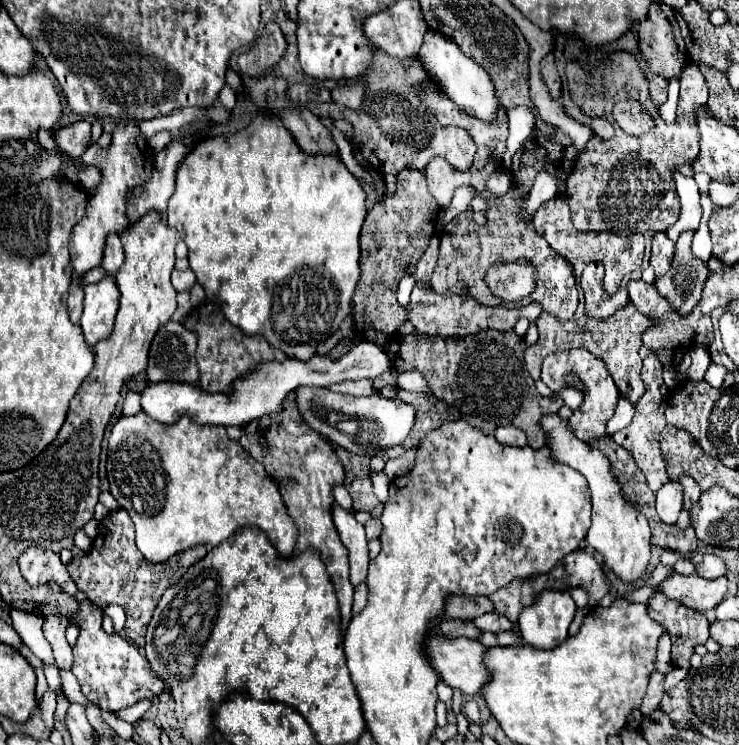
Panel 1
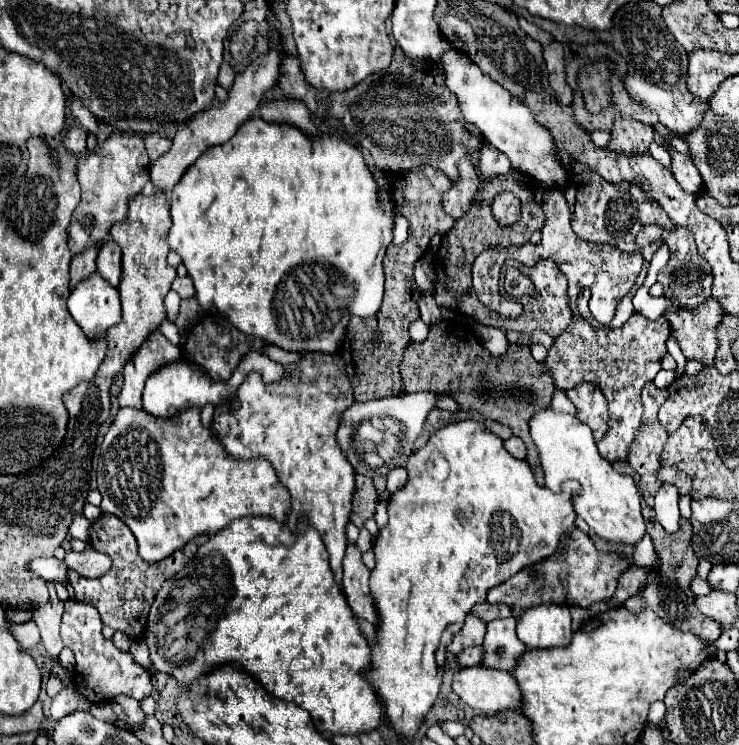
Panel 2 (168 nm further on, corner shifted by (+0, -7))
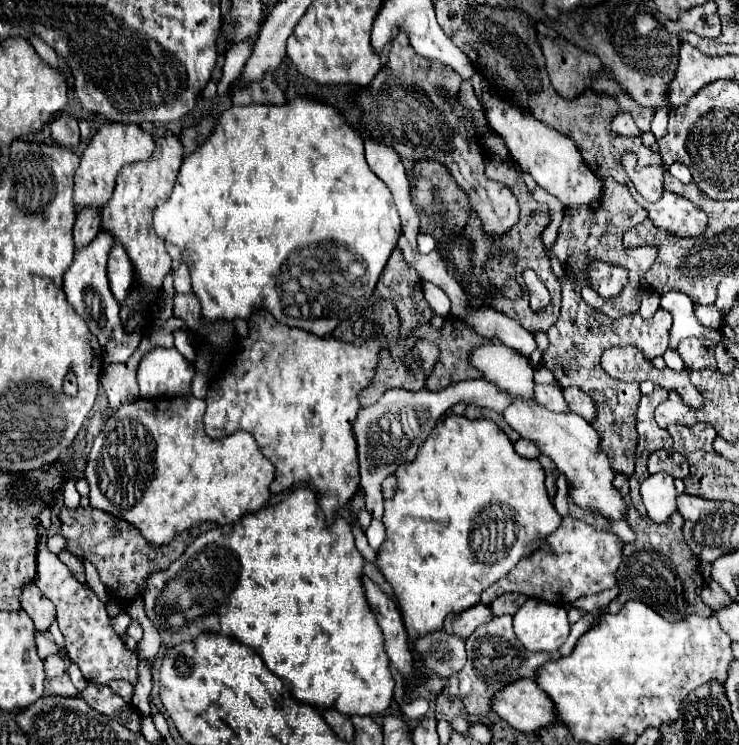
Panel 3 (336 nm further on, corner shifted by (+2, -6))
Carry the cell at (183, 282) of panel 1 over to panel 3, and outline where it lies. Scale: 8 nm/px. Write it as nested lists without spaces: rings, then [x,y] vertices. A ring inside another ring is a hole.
[[[181,264],[179,270],[173,272],[173,288],[177,294],[189,294],[191,292],[191,276],[187,264]]]

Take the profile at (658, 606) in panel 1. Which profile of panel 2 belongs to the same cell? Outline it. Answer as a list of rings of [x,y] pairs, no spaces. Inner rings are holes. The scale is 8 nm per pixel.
[[[643,505],[643,517],[645,517],[645,525],[647,525],[647,533],[651,535],[653,539],[653,545],[655,545],[655,553],[659,557],[659,567],[651,567],[651,573],[647,577],[647,585],[643,587],[643,591],[639,595],[633,595],[629,597],[623,607],[631,613],[637,613],[639,609],[645,609],[645,607],[651,607],[659,617],[663,619],[679,619],[681,625],[679,629],[683,631],[693,631],[697,635],[701,635],[701,639],[707,639],[707,641],[715,641],[719,635],[721,635],[721,625],[703,615],[697,605],[695,605],[695,595],[693,591],[689,589],[689,583],[691,579],[695,577],[697,573],[697,563],[699,563],[699,557],[695,555],[695,551],[691,549],[691,523],[689,519],[681,517],[681,527],[677,533],[665,533],[665,529],[655,521],[655,511],[649,509],[647,505]]]

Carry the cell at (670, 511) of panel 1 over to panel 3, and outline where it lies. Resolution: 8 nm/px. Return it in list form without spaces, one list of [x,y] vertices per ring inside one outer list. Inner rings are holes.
[[[659,472],[645,478],[641,484],[641,498],[647,508],[647,516],[653,522],[667,522],[667,518],[677,510],[677,492],[671,474]]]

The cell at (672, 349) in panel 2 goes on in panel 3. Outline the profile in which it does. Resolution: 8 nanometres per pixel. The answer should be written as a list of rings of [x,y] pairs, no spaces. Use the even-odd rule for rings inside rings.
[[[676,290],[669,291],[661,296],[660,306],[673,314],[673,326],[669,331],[669,348],[677,350],[679,342],[687,337],[708,338],[715,345],[721,340],[722,332],[709,330],[699,324],[699,320],[693,314],[693,302],[685,294]]]

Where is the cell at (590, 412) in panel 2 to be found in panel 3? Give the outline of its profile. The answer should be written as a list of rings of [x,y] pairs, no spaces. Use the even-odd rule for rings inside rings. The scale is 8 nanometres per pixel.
[[[565,388],[563,396],[565,396],[565,402],[567,402],[571,412],[581,414],[589,422],[595,420],[595,414],[597,414],[595,412],[595,404],[591,402],[591,398],[583,390],[579,390],[579,388]]]

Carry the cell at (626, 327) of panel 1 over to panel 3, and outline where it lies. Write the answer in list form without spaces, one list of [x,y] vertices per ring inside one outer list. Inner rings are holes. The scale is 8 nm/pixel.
[[[587,306],[587,314],[579,310],[577,316],[571,320],[559,320],[553,328],[547,330],[549,336],[549,350],[543,354],[541,364],[553,372],[559,386],[577,386],[583,388],[597,404],[599,416],[593,422],[601,438],[601,450],[611,458],[611,466],[615,472],[625,472],[627,476],[635,470],[635,448],[637,448],[637,430],[635,430],[635,410],[641,398],[639,382],[619,382],[605,374],[599,360],[603,350],[613,346],[635,346],[643,352],[647,360],[663,356],[668,348],[668,333],[671,327],[671,314],[659,308],[649,320],[643,320],[638,312],[632,316],[611,319],[598,312],[595,321],[593,308]]]

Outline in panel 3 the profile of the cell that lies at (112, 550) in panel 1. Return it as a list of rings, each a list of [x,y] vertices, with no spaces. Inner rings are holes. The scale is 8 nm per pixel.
[[[63,508],[59,528],[59,534],[65,536],[69,542],[67,550],[89,560],[97,568],[101,582],[123,608],[127,608],[135,598],[143,598],[139,592],[145,588],[145,580],[159,570],[167,570],[167,566],[185,552],[185,548],[193,542],[193,538],[199,532],[201,530],[197,526],[193,530],[175,536],[165,546],[153,546],[129,522],[117,520],[111,514],[95,508],[77,508],[75,512]]]

